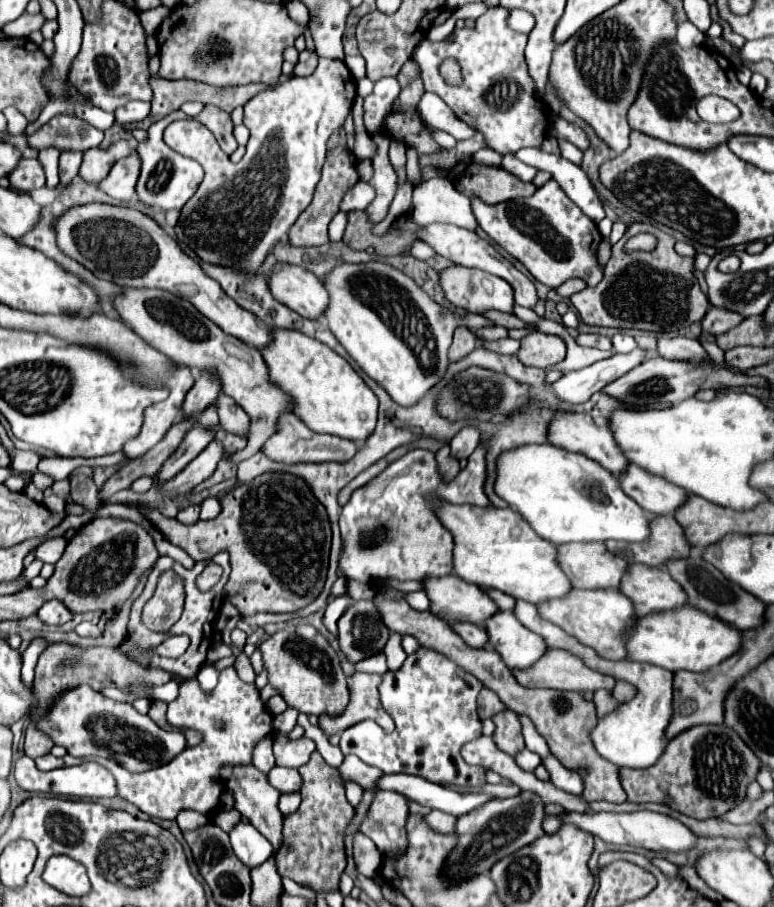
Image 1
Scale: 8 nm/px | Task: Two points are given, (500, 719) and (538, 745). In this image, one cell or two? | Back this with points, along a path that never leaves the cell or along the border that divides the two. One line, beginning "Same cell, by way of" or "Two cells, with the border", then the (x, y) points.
Two cells, with the border (518, 714), (519, 721), (521, 722), (521, 729), (525, 740), (526, 748)

